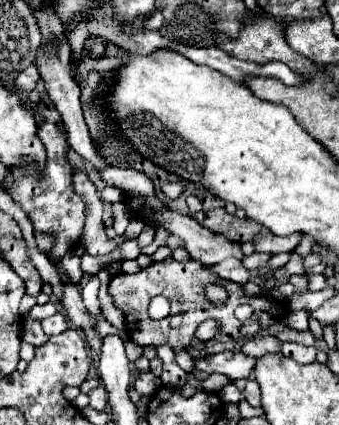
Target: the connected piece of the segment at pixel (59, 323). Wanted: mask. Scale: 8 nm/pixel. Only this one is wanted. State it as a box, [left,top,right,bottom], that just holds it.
[42,313,68,335]

